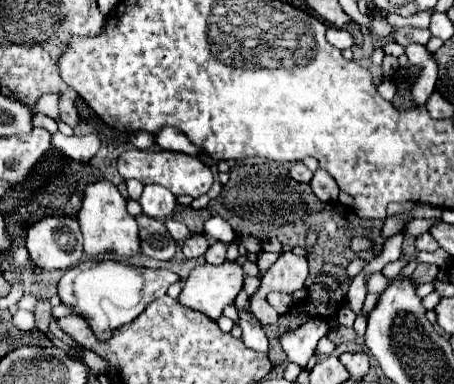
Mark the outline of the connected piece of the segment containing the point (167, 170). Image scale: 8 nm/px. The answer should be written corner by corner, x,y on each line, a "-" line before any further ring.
157,149
157,151
127,151
119,157
117,169
125,179
137,179
143,185
149,185
149,183
163,185
173,195
191,195
193,199
205,195
213,185
213,173
203,161
189,157
189,155
183,155
183,153
175,153
175,151
163,151
163,149

